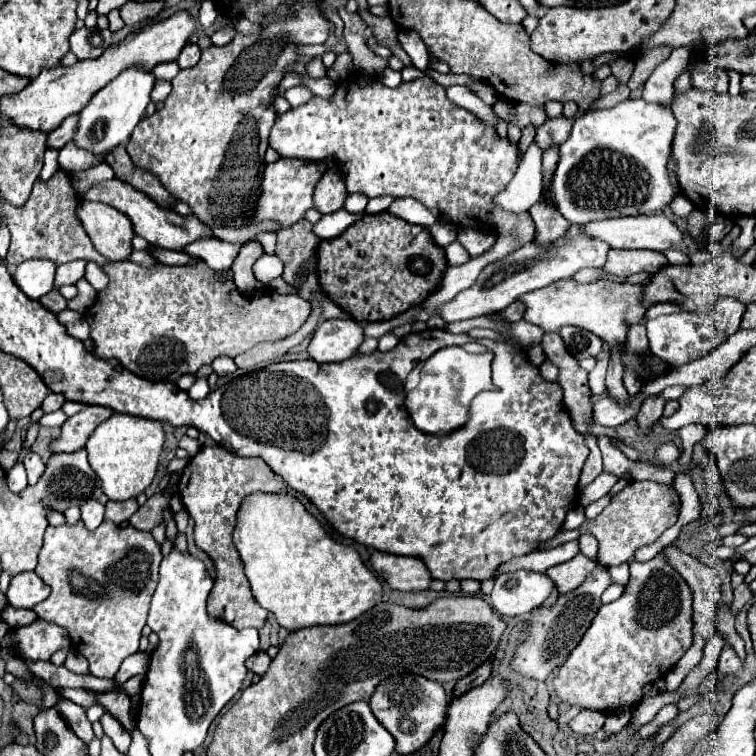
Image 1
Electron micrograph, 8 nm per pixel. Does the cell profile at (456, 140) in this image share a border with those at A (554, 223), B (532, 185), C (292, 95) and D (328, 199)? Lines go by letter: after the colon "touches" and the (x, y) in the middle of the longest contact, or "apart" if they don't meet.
A: touches (532, 225)
B: touches (502, 190)
C: touches (302, 103)
D: touches (343, 180)

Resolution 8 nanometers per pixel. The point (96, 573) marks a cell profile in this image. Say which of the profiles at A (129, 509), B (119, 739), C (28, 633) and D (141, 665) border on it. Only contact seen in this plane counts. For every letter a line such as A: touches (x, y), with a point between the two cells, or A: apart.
A: touches (115, 524)
B: apart
C: touches (59, 626)
D: touches (122, 662)

